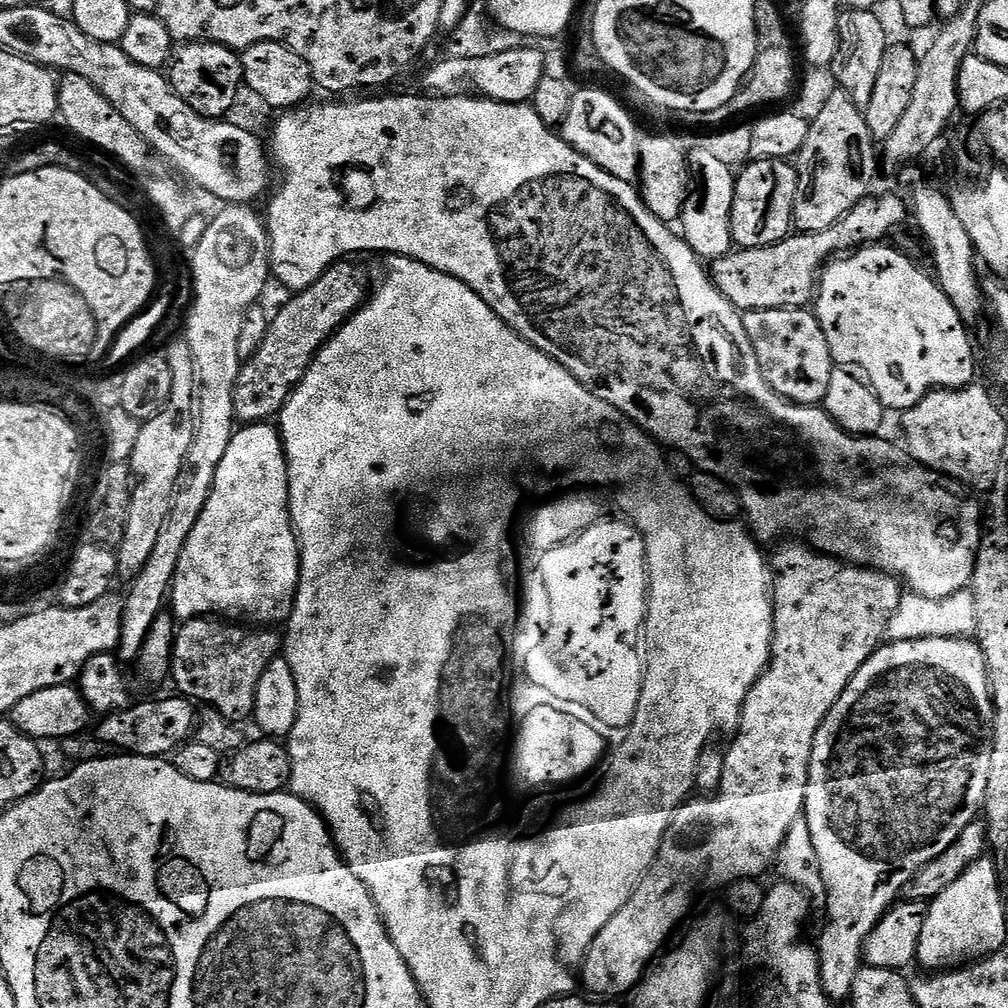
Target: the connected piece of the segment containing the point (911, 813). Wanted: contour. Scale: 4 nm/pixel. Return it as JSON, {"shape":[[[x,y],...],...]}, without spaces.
{"shape":[[[938,636],[936,638],[918,638],[917,640],[894,640],[891,642],[884,642],[879,645],[873,651],[872,655],[869,656],[868,661],[861,666],[860,669],[850,678],[850,682],[842,690],[842,694],[832,704],[832,708],[826,715],[824,715],[824,721],[818,726],[815,736],[812,737],[812,753],[808,759],[808,785],[806,786],[806,794],[804,795],[804,811],[802,813],[802,819],[808,823],[810,828],[810,838],[814,842],[814,854],[816,855],[816,865],[820,867],[820,877],[824,883],[822,889],[823,895],[828,895],[828,921],[824,924],[824,929],[820,932],[820,944],[818,943],[818,955],[820,957],[820,986],[824,989],[824,995],[833,1002],[839,1002],[839,1000],[847,1001],[852,995],[852,987],[854,986],[854,978],[858,978],[862,967],[862,961],[864,959],[864,943],[866,938],[870,934],[870,930],[874,930],[874,926],[878,926],[878,922],[884,916],[884,913],[892,907],[893,904],[897,903],[898,897],[901,895],[902,889],[909,880],[912,879],[912,873],[916,871],[918,864],[917,861],[908,860],[915,852],[923,850],[927,844],[932,844],[928,848],[927,855],[929,857],[937,856],[947,850],[947,848],[954,843],[955,840],[960,836],[960,829],[965,828],[970,822],[969,817],[964,817],[960,811],[964,808],[964,803],[968,800],[968,791],[972,788],[972,775],[977,775],[978,772],[978,748],[976,752],[976,735],[981,735],[982,732],[982,712],[978,707],[976,709],[976,700],[972,697],[972,692],[968,689],[968,684],[972,684],[975,680],[979,681],[982,676],[982,664],[978,659],[978,653],[976,651],[976,645],[971,639],[964,640],[960,636]]]}

